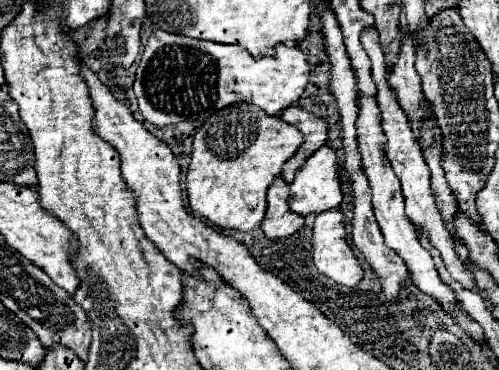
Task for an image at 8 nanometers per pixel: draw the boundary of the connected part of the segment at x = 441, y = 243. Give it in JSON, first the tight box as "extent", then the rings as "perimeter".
{"extent":[361,29,477,291],"perimeter":[[[367,29],[363,31],[361,35],[361,45],[363,49],[367,51],[369,59],[371,59],[371,73],[373,73],[373,81],[377,85],[377,103],[379,103],[379,109],[381,109],[381,127],[383,127],[383,133],[387,137],[387,143],[385,143],[385,151],[387,151],[387,157],[391,161],[391,167],[395,171],[395,175],[401,179],[401,185],[403,185],[403,197],[405,197],[405,213],[407,217],[411,219],[411,223],[415,223],[415,227],[419,227],[421,231],[427,231],[429,233],[429,241],[433,247],[439,249],[443,261],[445,261],[445,267],[447,271],[451,273],[451,277],[455,281],[459,281],[465,289],[471,289],[471,291],[477,291],[477,285],[473,283],[473,277],[471,273],[465,269],[465,265],[461,263],[461,259],[457,257],[457,253],[453,251],[453,237],[449,235],[449,231],[445,229],[445,223],[441,219],[441,213],[435,205],[435,197],[431,193],[431,187],[429,187],[429,167],[423,159],[423,153],[421,153],[421,147],[417,143],[417,139],[413,137],[413,131],[411,131],[411,125],[403,113],[403,109],[399,107],[399,101],[395,97],[395,91],[389,87],[387,83],[387,65],[385,65],[385,53],[379,45],[379,33],[375,29]]]}

